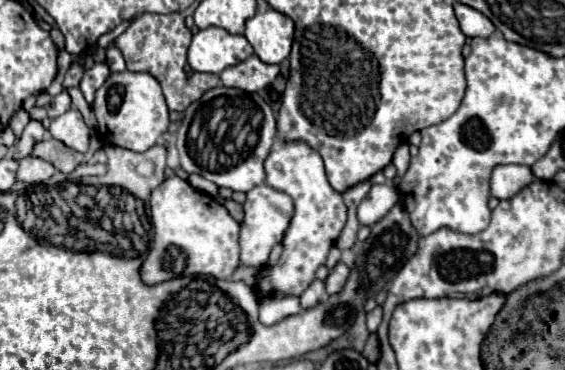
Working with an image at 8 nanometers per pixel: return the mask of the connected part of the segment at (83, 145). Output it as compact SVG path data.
M71 107L67 113L51 119L49 127L51 135L59 141L63 141L67 147L85 153L89 149L89 129L81 117L81 113Z

